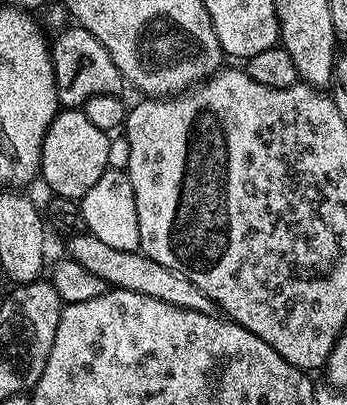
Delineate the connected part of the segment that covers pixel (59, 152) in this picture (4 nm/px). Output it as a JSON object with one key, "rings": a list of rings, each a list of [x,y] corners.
{"rings":[[[66,108],[58,111],[45,131],[41,147],[39,176],[42,181],[45,179],[46,186],[50,188],[48,191],[54,196],[80,201],[110,167],[109,139],[110,133],[95,126],[84,110]]]}

